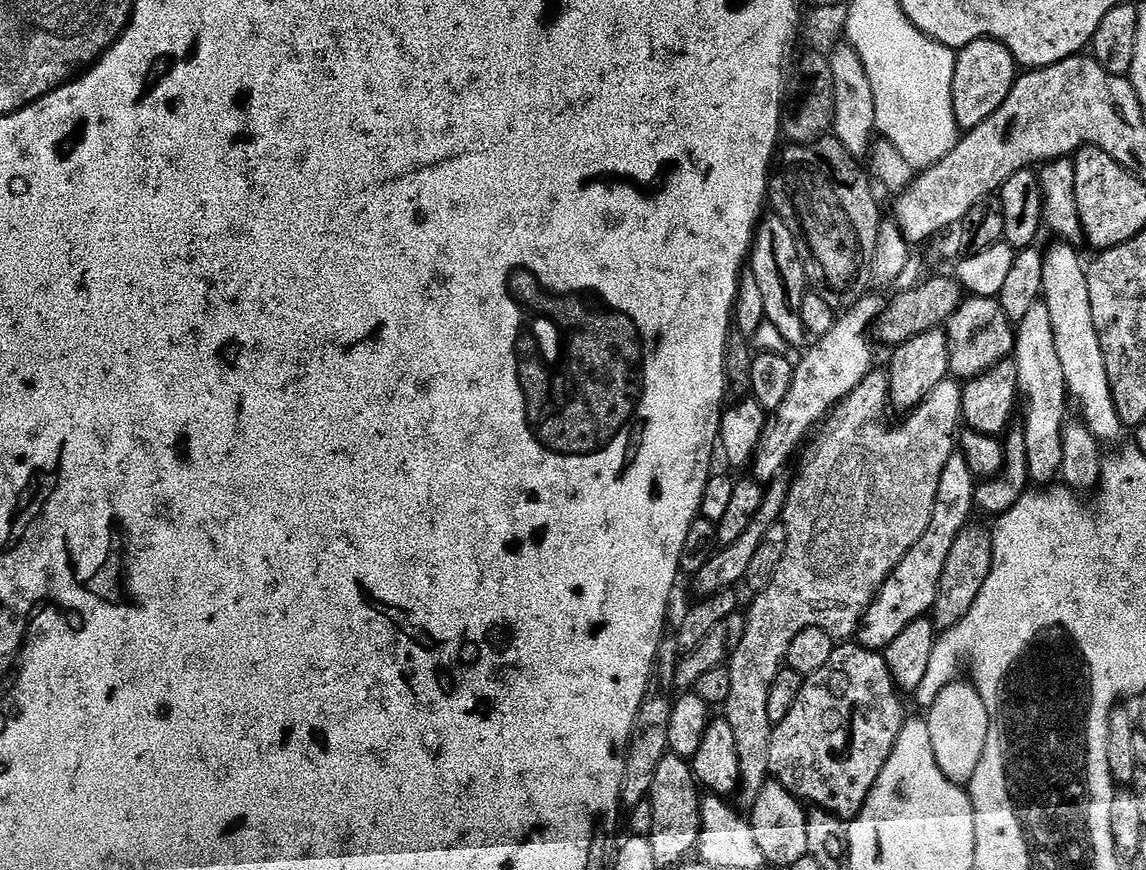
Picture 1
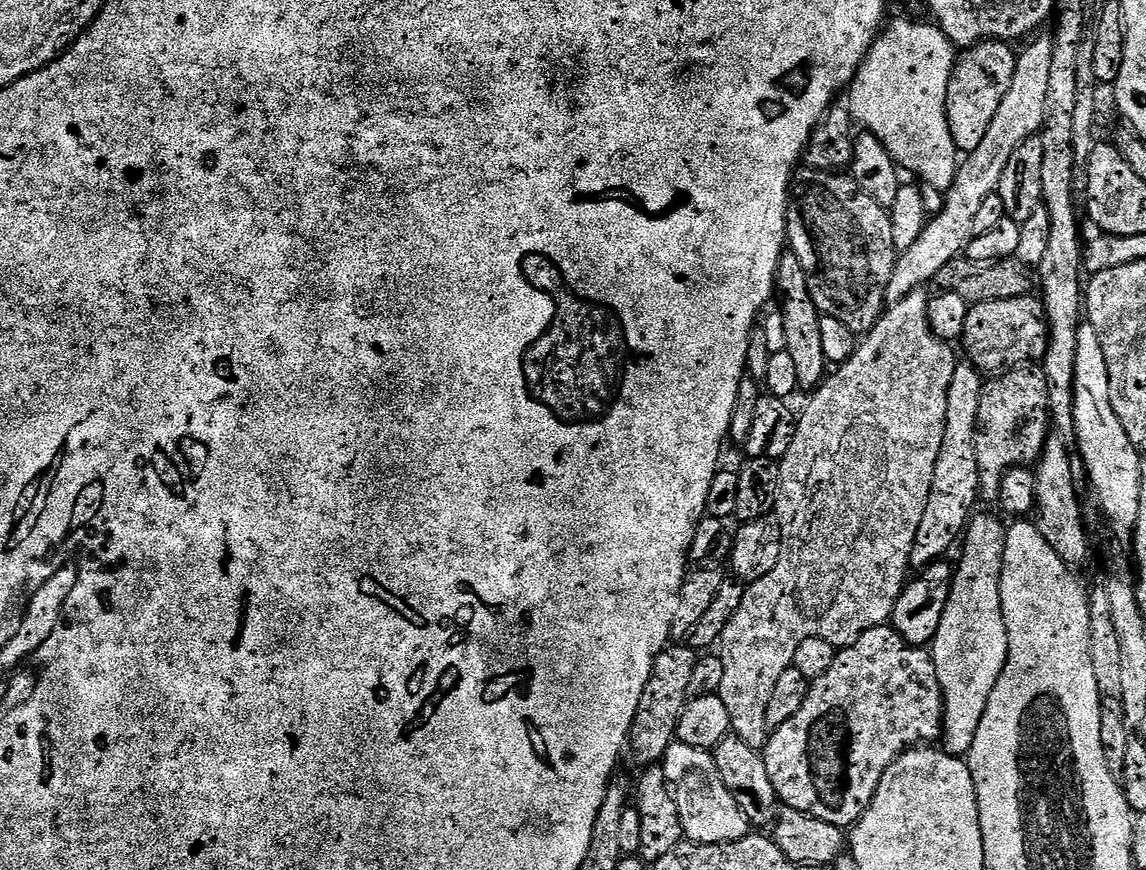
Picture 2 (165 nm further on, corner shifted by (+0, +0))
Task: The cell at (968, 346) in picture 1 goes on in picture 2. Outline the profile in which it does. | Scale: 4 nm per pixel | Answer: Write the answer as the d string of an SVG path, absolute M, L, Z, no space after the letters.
M1027 295L1002 302L971 305L966 314L962 343L968 355L967 363L981 374L1003 374L1009 368L1019 368L1029 362L1039 361L1048 345L1041 301Z

